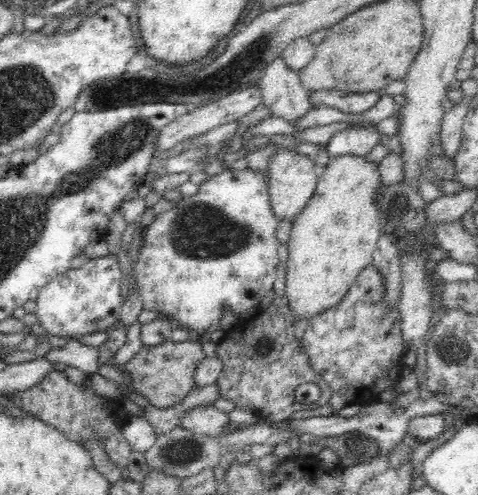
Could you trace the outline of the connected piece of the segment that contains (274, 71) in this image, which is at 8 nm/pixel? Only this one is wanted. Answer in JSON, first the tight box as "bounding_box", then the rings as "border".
{"bounding_box":[258,56,310,123],"border":[[[276,56],[272,62],[266,64],[266,68],[260,73],[258,87],[261,89],[263,104],[272,110],[272,115],[285,118],[289,123],[296,118],[304,116],[310,106],[309,90],[306,90],[300,82],[299,71],[292,70],[281,56]]]}

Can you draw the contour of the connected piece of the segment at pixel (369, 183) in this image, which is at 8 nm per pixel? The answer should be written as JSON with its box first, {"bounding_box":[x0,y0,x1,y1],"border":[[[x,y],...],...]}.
{"bounding_box":[285,154,386,320],"border":[[[346,154],[346,156],[330,157],[327,165],[319,172],[314,196],[296,216],[287,242],[289,257],[286,263],[285,298],[297,319],[309,320],[322,310],[332,308],[334,304],[340,302],[340,298],[356,282],[360,271],[372,265],[375,246],[386,227],[377,207],[377,195],[380,193],[380,183],[382,183],[378,162],[370,160],[366,155]]]}

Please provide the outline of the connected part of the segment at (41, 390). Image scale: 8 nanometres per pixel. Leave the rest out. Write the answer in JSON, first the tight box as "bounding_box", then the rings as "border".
{"bounding_box":[9,370,133,468],"border":[[[53,370],[27,390],[10,395],[9,400],[20,411],[56,428],[73,442],[83,444],[88,440],[99,440],[110,461],[120,468],[127,468],[133,452],[124,437],[124,424],[129,416],[123,409],[122,398],[109,399],[96,394],[91,386],[91,378],[85,379],[84,386],[77,386],[68,380],[64,372]]]}

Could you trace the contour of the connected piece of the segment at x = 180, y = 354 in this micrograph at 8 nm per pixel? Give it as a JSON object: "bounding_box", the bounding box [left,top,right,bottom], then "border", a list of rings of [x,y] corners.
{"bounding_box":[125,339,205,408],"border":[[[172,339],[156,344],[156,346],[143,345],[140,350],[133,356],[128,363],[125,364],[126,372],[132,378],[134,388],[143,395],[150,404],[156,408],[169,408],[179,404],[187,396],[192,395],[195,390],[194,376],[200,362],[205,357],[202,351],[201,343],[182,341],[174,342]]]}

